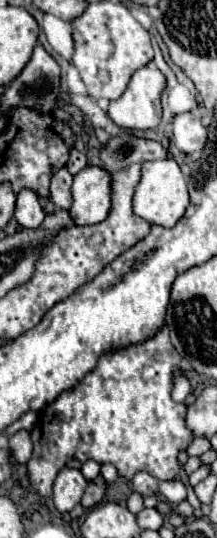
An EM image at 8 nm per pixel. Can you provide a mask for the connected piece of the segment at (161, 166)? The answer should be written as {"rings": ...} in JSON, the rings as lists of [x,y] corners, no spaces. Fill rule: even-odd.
{"rings":[[[172,158],[152,160],[142,166],[142,180],[136,186],[134,206],[132,206],[136,216],[144,218],[150,224],[158,224],[162,228],[172,228],[182,218],[188,202],[190,202],[190,198],[188,198],[186,180],[184,180],[176,160],[172,160]]]}

